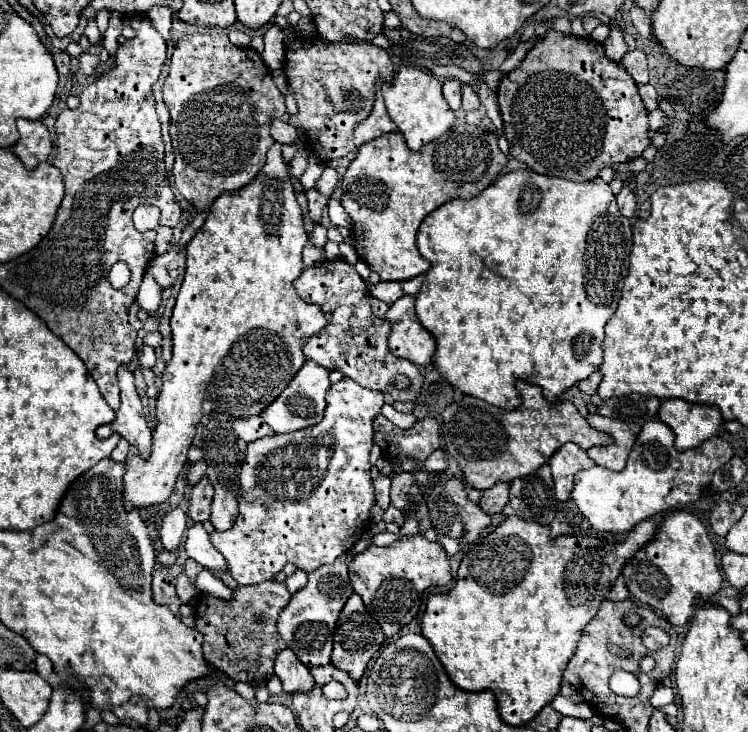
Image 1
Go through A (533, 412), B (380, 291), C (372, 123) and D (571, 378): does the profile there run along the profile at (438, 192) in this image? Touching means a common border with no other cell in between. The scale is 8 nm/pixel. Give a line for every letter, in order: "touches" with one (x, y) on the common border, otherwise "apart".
A: apart
B: touches (391, 280)
C: touches (376, 137)
D: touches (435, 209)

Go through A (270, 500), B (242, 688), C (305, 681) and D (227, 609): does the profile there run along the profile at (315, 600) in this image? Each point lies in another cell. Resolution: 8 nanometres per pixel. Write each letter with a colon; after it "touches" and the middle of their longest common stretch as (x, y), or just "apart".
A: touches (330, 563)
B: apart
C: touches (298, 658)
D: touches (278, 615)

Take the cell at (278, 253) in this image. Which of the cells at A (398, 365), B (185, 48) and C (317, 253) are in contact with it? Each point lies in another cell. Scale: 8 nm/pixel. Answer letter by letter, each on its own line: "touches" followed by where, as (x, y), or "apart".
A: touches (309, 303)
B: touches (240, 187)
C: touches (302, 255)

